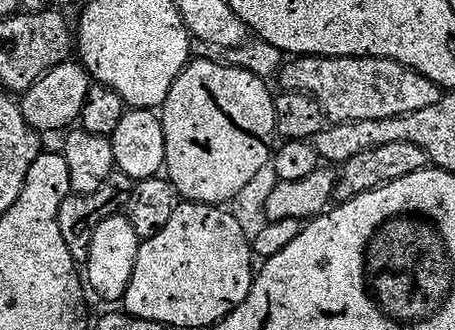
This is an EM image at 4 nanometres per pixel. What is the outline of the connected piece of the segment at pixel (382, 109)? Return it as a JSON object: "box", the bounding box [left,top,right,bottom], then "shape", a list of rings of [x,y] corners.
{"box":[279,57,413,124],"shape":[[[293,57],[279,72],[280,90],[294,95],[312,95],[330,124],[394,119],[413,113],[401,99],[405,67],[390,59],[323,59]]]}

